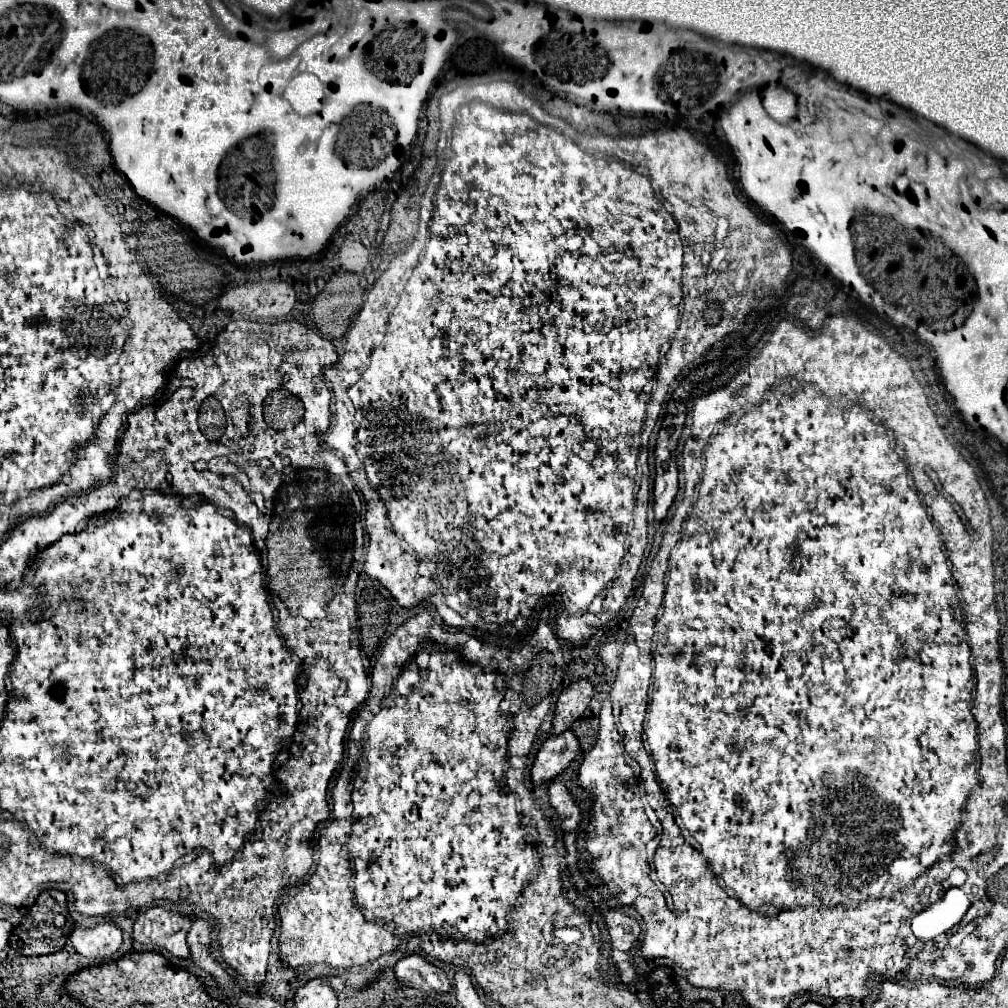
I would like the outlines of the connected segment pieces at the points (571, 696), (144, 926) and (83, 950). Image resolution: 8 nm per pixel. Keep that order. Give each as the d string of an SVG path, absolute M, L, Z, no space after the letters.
M579 680L579 682L571 684L567 690L563 690L557 700L551 734L557 736L557 734L569 730L571 724L581 718L587 704L591 702L591 698L593 698L593 686L587 680Z
M149 908L135 920L133 940L167 948L177 958L189 958L189 946L185 942L185 936L191 924L191 918L171 914L165 908Z
M99 924L95 928L73 928L69 942L73 950L85 958L109 958L121 948L123 932L115 924Z

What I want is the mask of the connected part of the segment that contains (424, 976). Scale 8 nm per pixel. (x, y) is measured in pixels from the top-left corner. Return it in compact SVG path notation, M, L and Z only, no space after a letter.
M417 954L401 958L395 964L393 972L401 984L407 984L407 986L417 988L417 990L447 992L451 988L447 974L439 966L427 962L423 956L417 956Z

